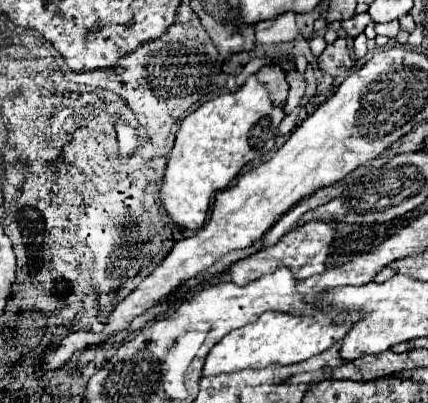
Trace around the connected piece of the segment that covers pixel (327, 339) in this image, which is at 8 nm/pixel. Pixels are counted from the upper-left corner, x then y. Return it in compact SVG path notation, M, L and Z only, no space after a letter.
M267 311L255 323L249 323L241 329L231 331L209 351L203 367L203 377L219 375L219 373L235 373L249 367L261 369L273 363L293 365L293 363L305 361L313 355L323 353L333 343L341 341L347 329L359 319L359 315L353 313L343 325L335 325L331 319L333 319L333 313L325 313L325 311L319 311L315 317L295 317L287 313Z

